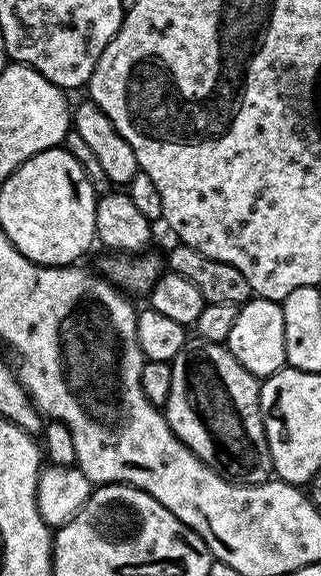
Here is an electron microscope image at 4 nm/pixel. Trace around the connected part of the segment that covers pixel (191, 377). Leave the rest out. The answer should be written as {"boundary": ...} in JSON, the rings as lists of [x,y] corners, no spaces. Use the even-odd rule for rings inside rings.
{"boundary":[[[191,342],[172,360],[170,368],[172,389],[164,414],[174,436],[201,463],[231,483],[265,483],[271,478],[274,466],[264,433],[259,380],[221,343]]]}

